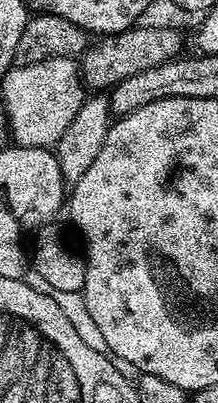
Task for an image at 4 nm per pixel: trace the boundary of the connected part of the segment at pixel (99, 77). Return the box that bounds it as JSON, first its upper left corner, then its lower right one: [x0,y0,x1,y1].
[79,25,185,93]

